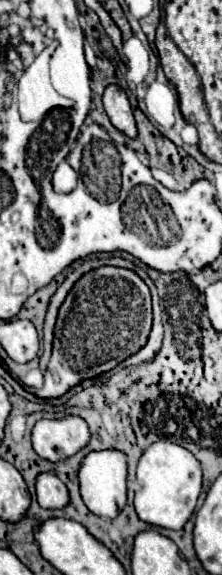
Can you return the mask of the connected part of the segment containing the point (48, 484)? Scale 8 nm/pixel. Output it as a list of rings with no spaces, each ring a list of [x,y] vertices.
[[[40,474],[36,478],[36,492],[42,508],[66,508],[70,502],[68,488],[54,474]]]

